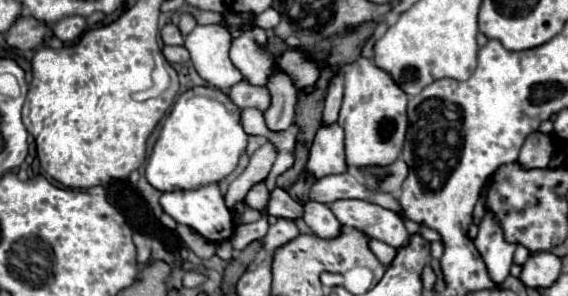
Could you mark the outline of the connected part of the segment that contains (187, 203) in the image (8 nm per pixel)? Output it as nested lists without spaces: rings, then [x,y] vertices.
[[[209,184],[209,186],[203,186],[199,190],[187,190],[187,192],[183,192],[183,190],[165,192],[165,194],[161,194],[159,204],[161,204],[163,212],[169,214],[175,222],[189,226],[191,230],[195,230],[197,234],[201,234],[209,242],[219,244],[223,240],[229,240],[233,234],[233,228],[235,228],[233,214],[227,210],[217,184]]]

